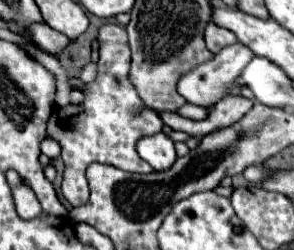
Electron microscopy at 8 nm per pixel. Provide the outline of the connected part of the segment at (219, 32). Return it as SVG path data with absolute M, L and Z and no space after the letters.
M207 23L205 43L207 43L207 49L209 49L211 53L221 51L223 47L233 45L235 41L237 41L237 37L233 35L233 31L229 31L229 29L225 29L225 27L217 27L215 23Z

